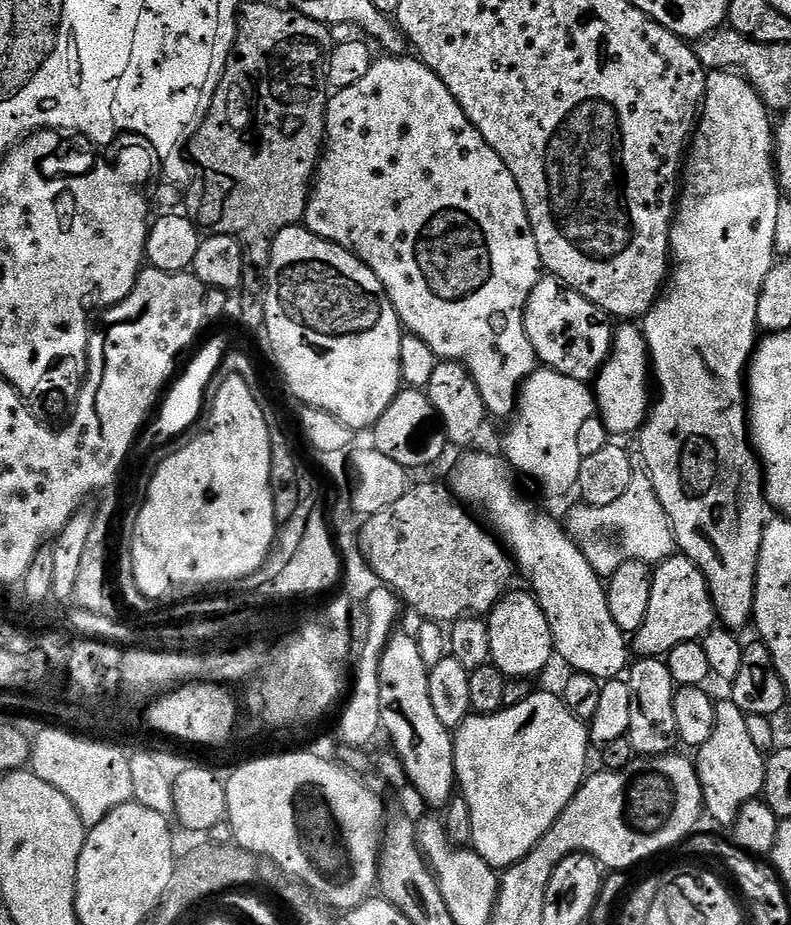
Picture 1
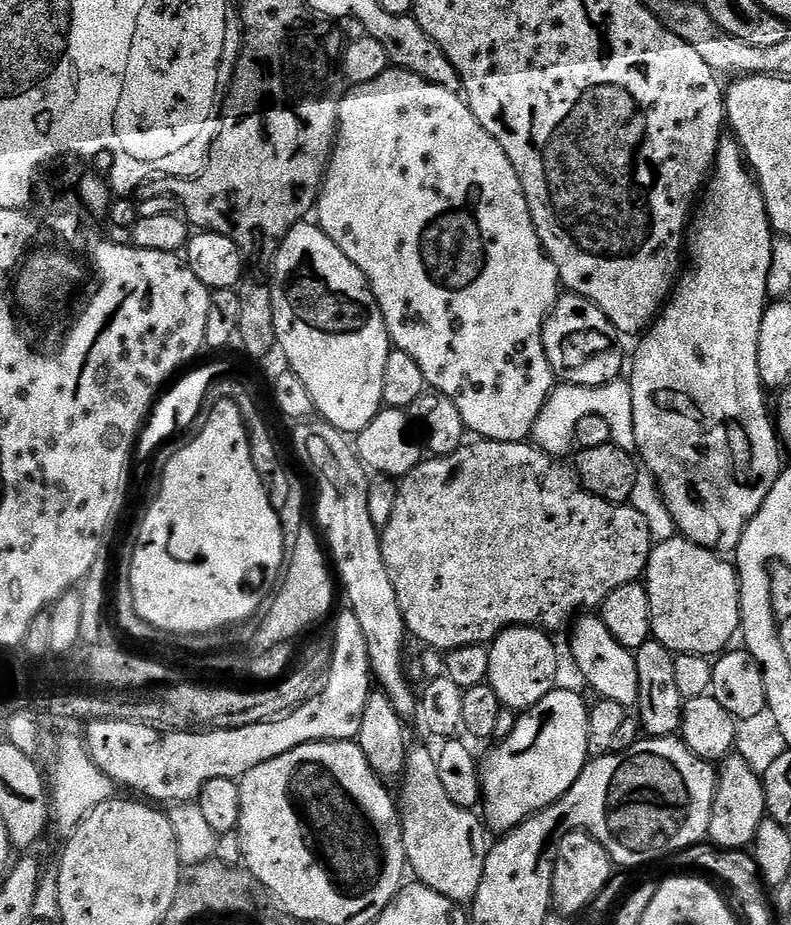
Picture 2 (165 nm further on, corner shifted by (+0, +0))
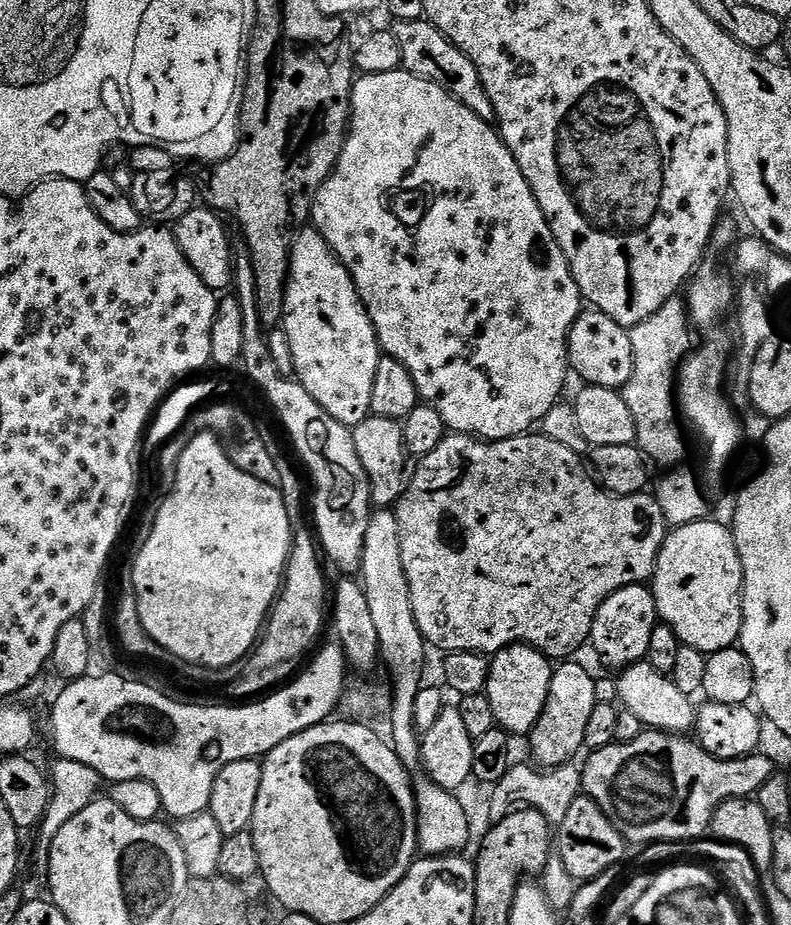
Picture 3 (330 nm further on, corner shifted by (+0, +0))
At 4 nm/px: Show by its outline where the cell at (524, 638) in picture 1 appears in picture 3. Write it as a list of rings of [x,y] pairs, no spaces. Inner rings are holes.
[[[511,644],[510,647],[503,648],[500,652],[495,653],[491,657],[488,666],[486,695],[490,706],[494,706],[494,718],[497,725],[513,737],[527,737],[546,706],[546,698],[550,694],[553,671],[553,661],[545,656],[543,652],[538,651],[537,648],[530,647],[528,644]]]

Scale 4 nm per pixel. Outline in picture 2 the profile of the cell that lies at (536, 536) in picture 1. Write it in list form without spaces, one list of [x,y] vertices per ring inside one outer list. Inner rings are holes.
[[[581,615],[571,625],[571,632],[572,660],[584,675],[585,682],[597,692],[595,695],[625,706],[635,705],[640,699],[635,655],[616,641],[599,615]]]

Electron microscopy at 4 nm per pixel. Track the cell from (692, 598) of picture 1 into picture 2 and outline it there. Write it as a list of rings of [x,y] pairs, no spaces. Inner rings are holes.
[[[677,534],[670,540],[661,540],[655,545],[648,559],[646,587],[650,598],[650,618],[652,619],[651,639],[666,646],[673,654],[689,652],[695,656],[716,658],[729,647],[732,639],[737,639],[740,626],[740,573],[728,564],[721,553],[698,546],[692,540],[685,540]]]

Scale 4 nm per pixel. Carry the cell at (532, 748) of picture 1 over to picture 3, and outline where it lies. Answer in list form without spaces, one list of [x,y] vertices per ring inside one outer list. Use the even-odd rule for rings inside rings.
[[[564,662],[553,671],[550,682],[550,694],[546,706],[530,733],[532,756],[541,769],[560,768],[575,761],[575,756],[582,752],[586,738],[586,725],[596,705],[595,679],[576,662]]]

